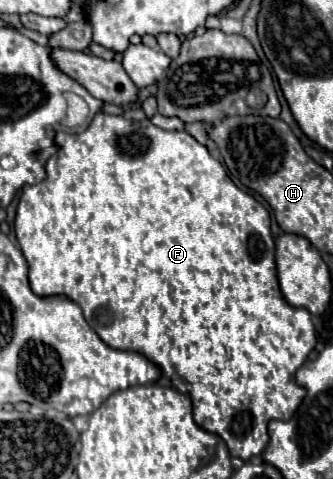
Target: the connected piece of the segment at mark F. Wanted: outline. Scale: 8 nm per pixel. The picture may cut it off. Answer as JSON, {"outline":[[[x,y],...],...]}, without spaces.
{"outline":[[[98,112],[86,132],[66,134],[56,132],[54,136],[56,152],[46,160],[46,180],[36,186],[24,186],[18,212],[16,212],[16,238],[20,250],[30,266],[30,288],[38,296],[66,296],[76,302],[90,328],[116,350],[140,352],[152,360],[164,376],[172,380],[176,390],[190,394],[194,402],[194,420],[206,432],[220,436],[230,454],[242,460],[258,456],[268,444],[268,422],[270,420],[290,420],[294,410],[304,398],[304,388],[296,384],[296,370],[306,360],[308,352],[316,346],[314,324],[306,308],[290,306],[278,286],[276,264],[274,264],[274,238],[270,234],[268,210],[254,200],[250,194],[242,192],[226,174],[224,166],[212,158],[206,146],[202,146],[188,132],[170,132],[154,126],[148,118],[142,122],[126,120],[124,116],[112,116]]]}

